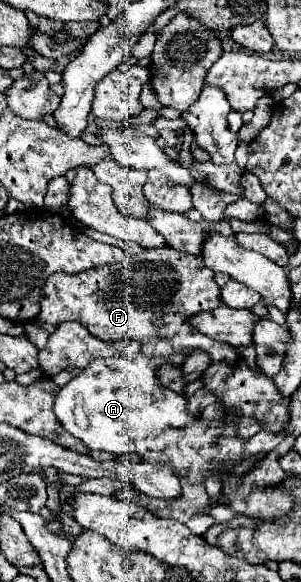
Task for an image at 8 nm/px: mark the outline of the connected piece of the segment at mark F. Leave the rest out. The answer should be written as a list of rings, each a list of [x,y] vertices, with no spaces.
[[[173,247],[143,249],[127,261],[101,265],[75,275],[51,275],[45,281],[45,289],[41,289],[39,319],[51,325],[79,321],[91,335],[103,341],[137,339],[141,353],[165,361],[173,353],[189,357],[197,349],[203,349],[211,357],[211,363],[225,361],[235,365],[239,359],[237,347],[211,341],[189,323],[193,315],[217,309],[223,303],[221,287],[213,277],[215,273],[203,265],[201,257],[181,253]]]

